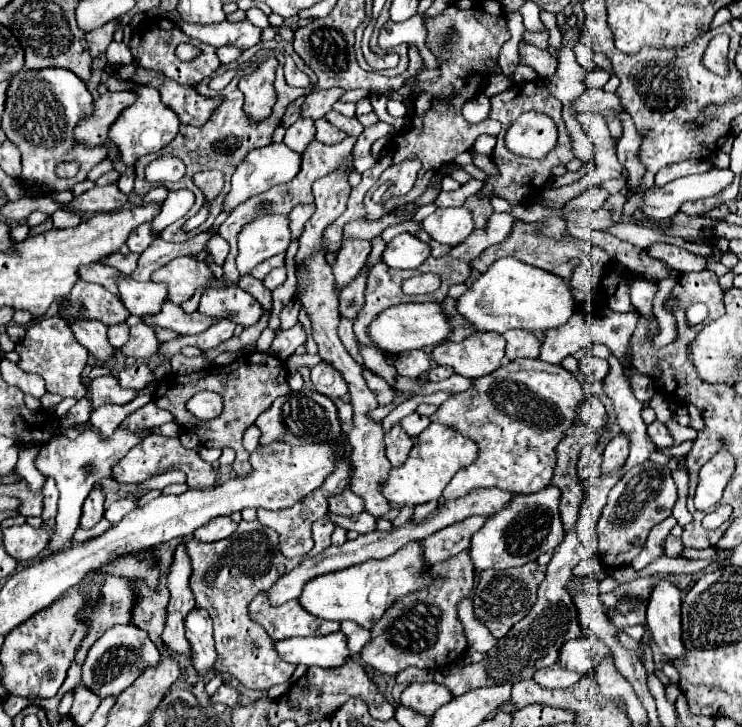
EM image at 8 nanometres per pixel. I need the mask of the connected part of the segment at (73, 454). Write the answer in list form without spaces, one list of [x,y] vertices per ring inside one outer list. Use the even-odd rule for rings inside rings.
[[[90,421],[84,425],[80,435],[70,441],[66,437],[56,437],[56,441],[52,441],[52,445],[42,445],[38,457],[36,457],[36,467],[48,477],[54,477],[58,491],[60,491],[60,501],[58,501],[58,515],[56,515],[56,531],[50,537],[48,543],[48,555],[58,553],[60,549],[66,549],[68,545],[72,545],[72,535],[78,529],[80,523],[80,515],[82,515],[82,503],[88,497],[88,493],[92,491],[94,483],[102,477],[110,477],[110,469],[112,465],[116,465],[116,461],[120,461],[128,449],[140,445],[146,435],[140,429],[116,429],[114,435],[106,441],[100,441],[96,437],[96,433],[92,431]],[[84,461],[92,461],[92,473],[84,473]]]

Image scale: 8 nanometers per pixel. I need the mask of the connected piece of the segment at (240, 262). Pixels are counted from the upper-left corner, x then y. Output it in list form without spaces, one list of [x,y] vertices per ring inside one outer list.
[[[260,215],[248,223],[238,235],[238,257],[236,267],[240,277],[248,275],[256,263],[284,253],[290,245],[288,217],[280,215]]]

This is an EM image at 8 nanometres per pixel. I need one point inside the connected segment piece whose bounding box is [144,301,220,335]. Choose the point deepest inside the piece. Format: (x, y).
(172, 317)

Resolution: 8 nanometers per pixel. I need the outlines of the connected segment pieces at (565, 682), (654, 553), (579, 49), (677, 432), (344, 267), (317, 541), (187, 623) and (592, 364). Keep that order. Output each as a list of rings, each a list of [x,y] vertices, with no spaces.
[[[560,665],[544,667],[534,673],[534,681],[546,689],[566,689],[574,685],[582,675],[580,673],[568,673],[566,669],[560,669]]]
[[[670,515],[668,519],[664,519],[664,521],[658,523],[656,527],[652,527],[652,531],[650,531],[650,535],[648,535],[648,541],[646,541],[646,545],[644,545],[644,549],[642,549],[642,553],[632,561],[632,567],[634,567],[636,571],[644,569],[646,565],[654,563],[656,559],[660,559],[660,557],[664,555],[664,541],[666,541],[668,533],[672,531],[672,527],[676,527],[676,524],[676,519]]]
[[[578,41],[578,43],[574,45],[574,53],[576,61],[578,61],[584,69],[587,71],[593,70],[593,67],[595,66],[592,61],[593,52],[588,47]]]
[[[670,419],[670,421],[666,423],[666,427],[668,427],[668,431],[670,431],[672,437],[674,437],[674,445],[680,445],[680,443],[686,441],[686,439],[696,439],[696,435],[698,435],[696,429],[692,429],[692,427],[682,427],[682,425],[678,423],[678,419]]]
[[[350,239],[342,243],[342,249],[338,251],[336,261],[332,263],[332,273],[336,277],[338,291],[342,291],[356,277],[356,273],[360,273],[362,265],[370,255],[370,249],[372,249],[370,241]]]
[[[324,517],[324,519],[320,519],[320,521],[316,521],[316,523],[312,525],[314,549],[308,553],[308,559],[320,555],[326,547],[330,547],[330,535],[332,535],[332,529],[334,529],[334,523],[332,523],[328,517]]]
[[[192,609],[188,617],[184,619],[184,627],[186,627],[186,637],[194,651],[192,665],[204,677],[206,673],[210,673],[210,667],[216,659],[214,639],[212,639],[212,621],[204,609]]]
[[[584,355],[584,357],[580,357],[580,373],[582,375],[586,375],[588,379],[592,379],[592,381],[602,381],[606,375],[608,375],[608,371],[610,371],[610,365],[608,365],[608,361],[606,359],[598,359],[598,357],[594,357],[594,355]]]

